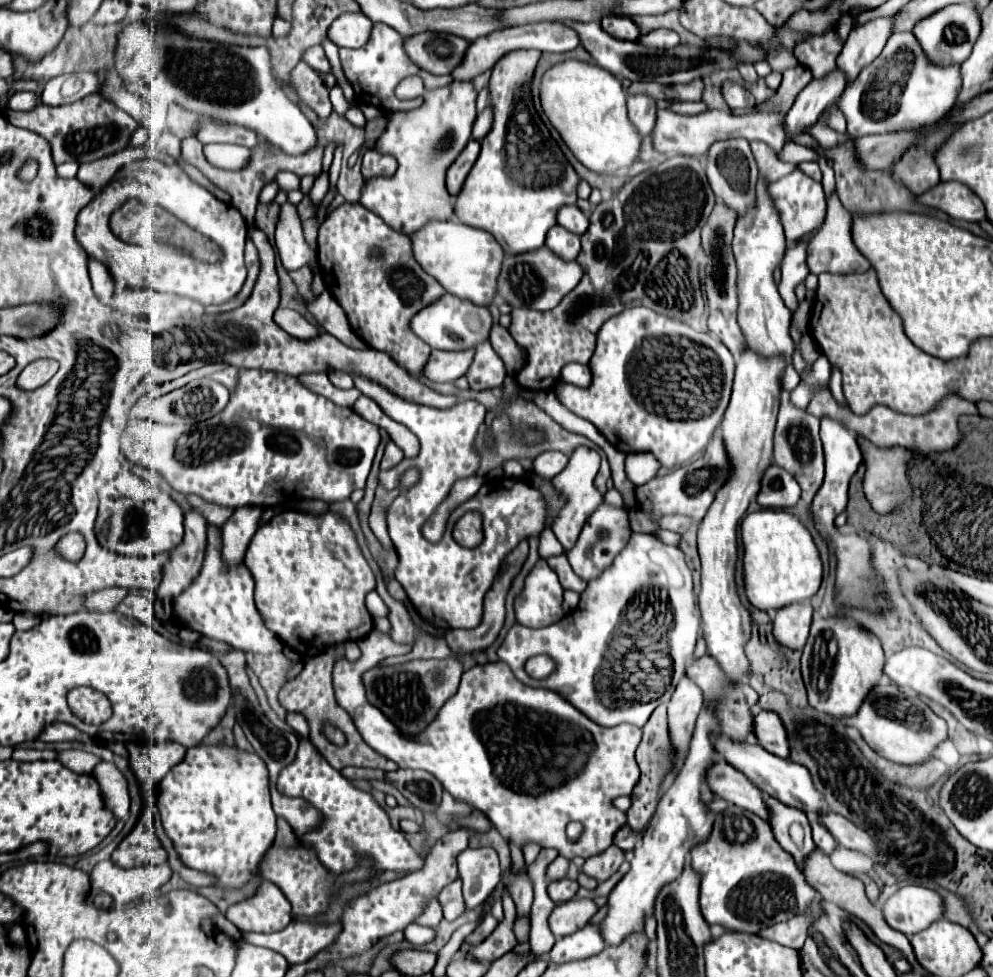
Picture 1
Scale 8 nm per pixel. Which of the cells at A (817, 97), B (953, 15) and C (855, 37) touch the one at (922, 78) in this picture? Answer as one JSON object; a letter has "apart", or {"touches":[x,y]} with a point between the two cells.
{"A":{"touches":[841,93]},"B":{"touches":[927,58]},"C":{"touches":[872,62]}}

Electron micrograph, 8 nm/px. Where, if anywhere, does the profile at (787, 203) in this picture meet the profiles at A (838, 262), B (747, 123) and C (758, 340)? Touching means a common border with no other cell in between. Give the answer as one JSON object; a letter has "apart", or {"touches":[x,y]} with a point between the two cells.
{"A":{"touches":[824,218]},"B":"apart","C":{"touches":[779,213]}}

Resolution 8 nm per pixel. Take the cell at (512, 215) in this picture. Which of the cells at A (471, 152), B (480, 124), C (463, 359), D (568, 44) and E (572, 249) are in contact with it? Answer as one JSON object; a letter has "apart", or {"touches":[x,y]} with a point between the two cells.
{"A":{"touches":[470,170]},"B":{"touches":[491,122]},"C":"apart","D":{"touches":[516,50]},"E":{"touches":[547,233]}}

